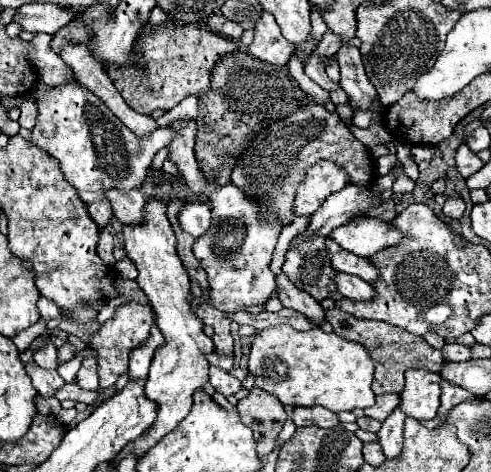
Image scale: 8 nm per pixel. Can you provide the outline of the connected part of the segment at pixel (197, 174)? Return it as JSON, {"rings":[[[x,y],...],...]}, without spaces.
{"rings":[[[174,122],[170,128],[178,132],[174,142],[170,142],[170,160],[178,166],[186,186],[192,196],[200,196],[208,190],[208,182],[198,168],[198,160],[194,154],[196,144],[196,124],[194,122]]]}

